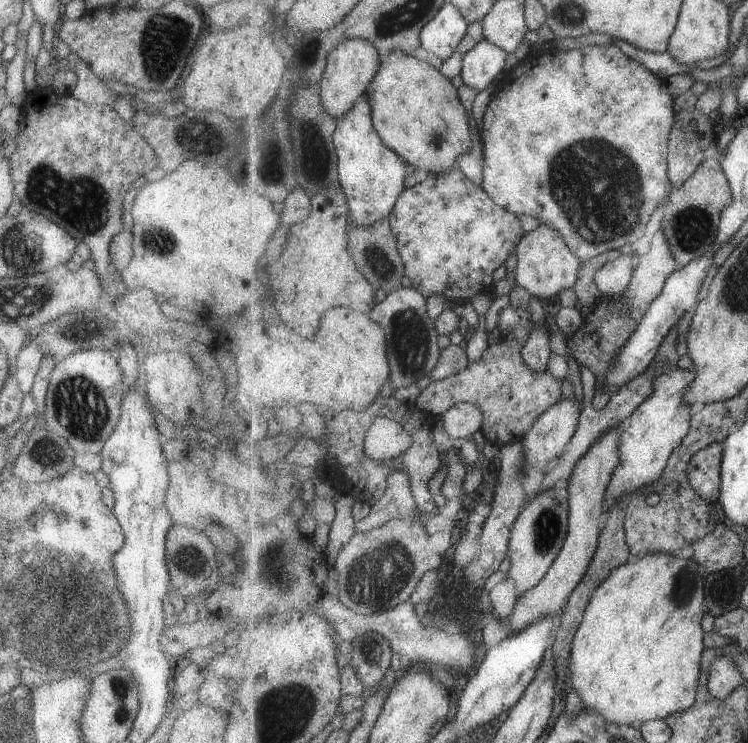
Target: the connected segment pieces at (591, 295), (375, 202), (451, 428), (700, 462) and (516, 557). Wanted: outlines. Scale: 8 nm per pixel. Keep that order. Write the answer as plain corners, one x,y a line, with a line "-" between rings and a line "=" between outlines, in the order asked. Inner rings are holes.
613,249
607,252
602,252
582,263
582,267
578,272
578,281
575,283
574,289
578,297
577,308
582,311
590,311
601,298
602,292
596,285
596,272
602,268
605,263
614,261
621,255
621,250
=
366,92
349,113
337,120
334,143
340,160
340,183
350,204
351,223
373,225
390,216
398,198
406,189
405,176
412,169
399,153
383,142
374,125
372,106
=
461,403
457,407
448,410
441,420
444,422
444,430
451,439
459,444
471,439
475,432
483,426
483,412
475,404
=
715,442
703,448
692,460
688,469
691,486
707,502
719,501
722,494
722,461
725,442
=
567,485
549,488
527,503
512,529
510,542
511,567
507,578
515,583
517,598
523,598
527,592
543,581
551,570
559,552
563,549
570,526
570,491

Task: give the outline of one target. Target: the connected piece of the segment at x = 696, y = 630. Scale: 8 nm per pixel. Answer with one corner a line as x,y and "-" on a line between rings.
667,554
642,555
636,562
629,562
611,572
611,576
597,588
593,594
591,603
585,612
583,623
575,636
572,656
570,657
570,674
572,686
582,700
584,710
595,710
595,714
601,714
607,722
617,726
640,727
651,720
667,720
677,712
691,709
697,702
700,678
702,677
702,657
706,650
703,644
703,626
701,620
707,612
706,591
704,585
705,570
695,562
694,558
683,559

